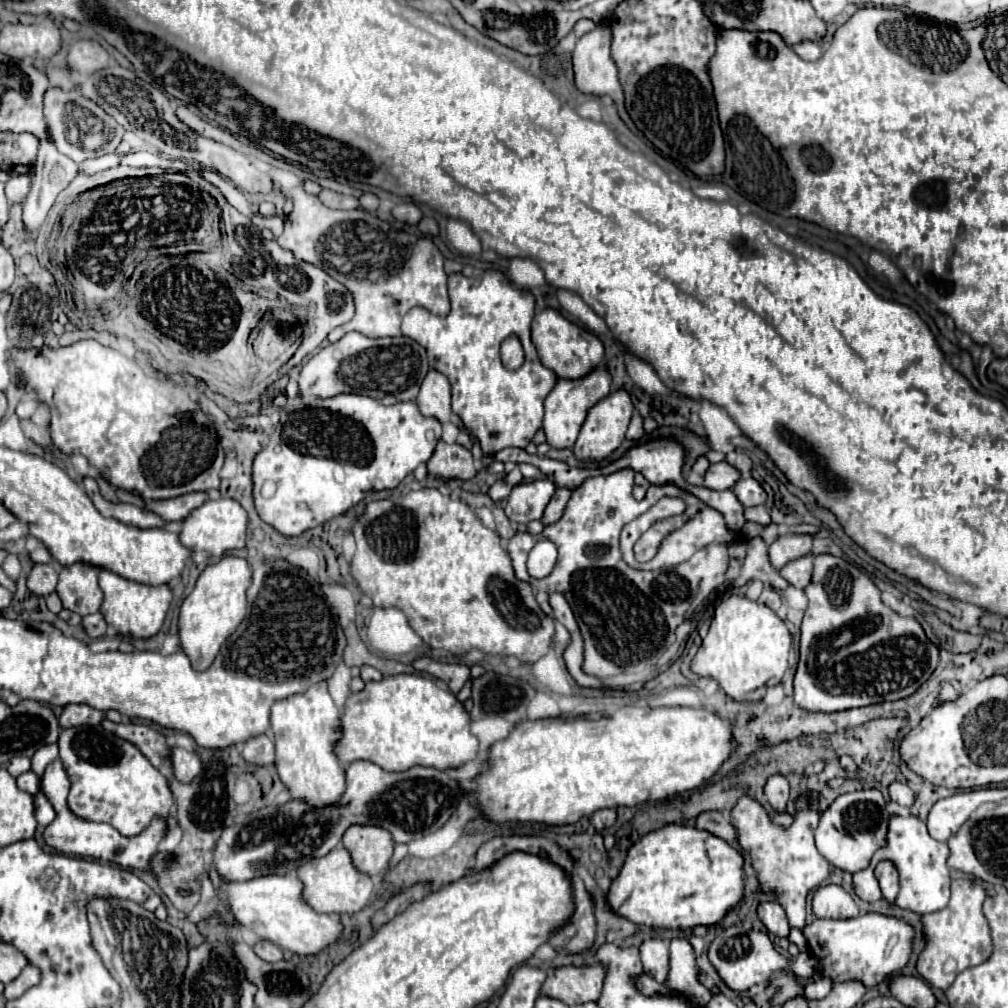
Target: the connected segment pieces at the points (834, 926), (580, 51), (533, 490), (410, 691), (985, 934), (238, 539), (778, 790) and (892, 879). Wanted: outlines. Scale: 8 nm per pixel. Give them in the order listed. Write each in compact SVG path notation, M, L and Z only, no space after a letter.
M862 913L858 917L840 919L840 921L814 919L810 925L806 925L802 929L802 933L808 941L810 955L818 961L818 967L820 967L820 973L804 987L806 999L824 999L834 989L834 983L860 981L866 985L866 989L872 989L872 987L880 985L882 981L886 981L888 977L898 975L910 961L910 955L914 951L914 935L916 935L914 927L910 923L906 923L904 919L898 919L892 915L882 915L882 913Z
M600 24L590 33L586 33L582 39L578 39L576 49L572 53L572 63L574 63L574 75L576 75L576 87L586 93L586 95L594 95L594 97L602 97L602 95L610 95L614 99L614 103L620 107L622 119L626 121L626 125L630 125L634 131L634 123L630 121L630 117L624 113L624 93L622 87L618 83L618 73L616 73L616 65L611 57L611 41L612 33L607 25Z
M536 479L530 483L520 483L512 489L506 503L506 517L516 523L530 523L534 519L542 519L548 501L556 491L554 481Z
M402 673L402 675L392 675L392 677L386 677L382 681L370 681L366 683L364 691L360 693L354 693L348 697L346 701L346 713L342 715L342 729L344 729L344 737L340 739L338 747L336 747L336 753L340 757L340 763L342 765L348 765L348 763L354 763L354 761L372 761L376 765L380 765L384 771L408 771L410 767L414 765L422 765L422 767L434 767L434 769L456 769L468 761L472 761L476 755L478 755L478 739L470 733L470 713L466 711L464 703L460 703L456 698L456 694L448 690L444 685L439 683L436 679L428 679L428 677L422 677L422 675L414 675L414 673Z
M956 879L952 881L952 897L948 907L942 911L924 915L924 925L926 925L926 935L928 935L928 947L920 953L916 969L918 973L932 983L938 989L950 987L954 977L964 971L966 967L978 965L986 961L992 953L992 943L990 943L990 931L986 917L982 913L982 903L986 899L986 889L976 881L976 879Z
M234 499L206 501L184 519L180 541L192 551L206 551L212 557L222 557L222 553L242 549L246 545L246 529L248 529L248 515L238 501Z
M782 775L770 777L768 783L766 783L766 787L764 787L764 793L768 797L768 803L776 811L784 811L786 809L786 803L790 799L790 787L788 787L786 777L782 777Z
M889 860L878 863L878 867L874 869L874 875L878 875L878 883L884 899L888 903L895 903L899 892L899 875L894 864Z

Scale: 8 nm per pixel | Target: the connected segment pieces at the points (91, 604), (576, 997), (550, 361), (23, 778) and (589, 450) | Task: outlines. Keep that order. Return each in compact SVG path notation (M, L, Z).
M74 563L62 567L58 575L56 593L64 609L70 609L80 617L96 613L102 603L102 591L98 587L96 567L88 563Z
M588 963L584 967L558 967L550 969L540 989L540 995L558 999L568 1007L576 1007L588 1001L598 1001L602 995L602 983L606 979L606 967L602 963Z
M550 307L534 315L532 343L536 345L536 351L542 363L550 367L558 377L564 377L564 379L578 379L590 373L596 365L602 363L602 357L604 357L602 341L594 333L584 331L582 327L574 325L572 321L568 321L556 309L550 309Z
M26 771L26 773L18 775L16 781L18 781L18 787L20 787L22 791L28 791L28 793L32 793L32 795L38 791L38 777L36 777L32 771Z
M616 389L610 395L606 395L606 399L600 399L594 407L590 407L590 411L586 415L586 423L582 423L582 431L574 445L574 455L582 461L608 457L622 443L626 427L632 417L632 409L634 407L632 407L630 395L624 389Z

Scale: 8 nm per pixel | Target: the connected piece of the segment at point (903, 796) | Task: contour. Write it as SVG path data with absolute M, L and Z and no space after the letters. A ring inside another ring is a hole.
M892 783L890 785L890 799L902 807L912 807L912 803L916 801L916 793L910 785L906 783Z

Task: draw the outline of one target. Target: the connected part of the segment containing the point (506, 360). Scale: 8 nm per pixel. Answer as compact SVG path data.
M508 337L502 343L500 355L502 355L502 363L508 369L518 369L524 363L524 351L522 351L522 345L520 345L520 341L516 337Z

